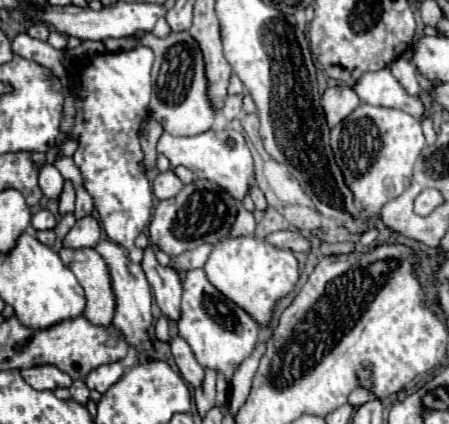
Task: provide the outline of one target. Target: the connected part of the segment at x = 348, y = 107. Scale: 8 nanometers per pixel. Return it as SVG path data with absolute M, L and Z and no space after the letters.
M331 86L325 90L325 94L321 98L321 106L325 110L325 118L327 118L329 126L339 124L359 104L361 104L359 96L349 86Z

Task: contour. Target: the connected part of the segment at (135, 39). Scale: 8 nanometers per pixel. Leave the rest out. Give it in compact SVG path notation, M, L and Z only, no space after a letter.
M145 32L143 36L125 36L125 38L107 38L103 40L109 52L127 52L137 46L147 46L155 54L153 62L153 96L151 106L153 118L161 122L165 132L175 136L195 136L211 130L217 110L211 104L207 94L209 82L205 76L205 60L199 44L189 32L171 32L167 38L157 38L153 32Z

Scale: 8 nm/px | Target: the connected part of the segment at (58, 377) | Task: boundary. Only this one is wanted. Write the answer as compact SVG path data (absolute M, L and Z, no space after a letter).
M49 364L25 368L25 370L21 370L21 376L35 390L55 390L59 386L69 388L71 382L73 382L65 372L61 372L59 368L49 366Z

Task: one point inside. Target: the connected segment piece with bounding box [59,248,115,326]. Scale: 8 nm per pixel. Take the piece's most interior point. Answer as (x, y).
(92, 273)

